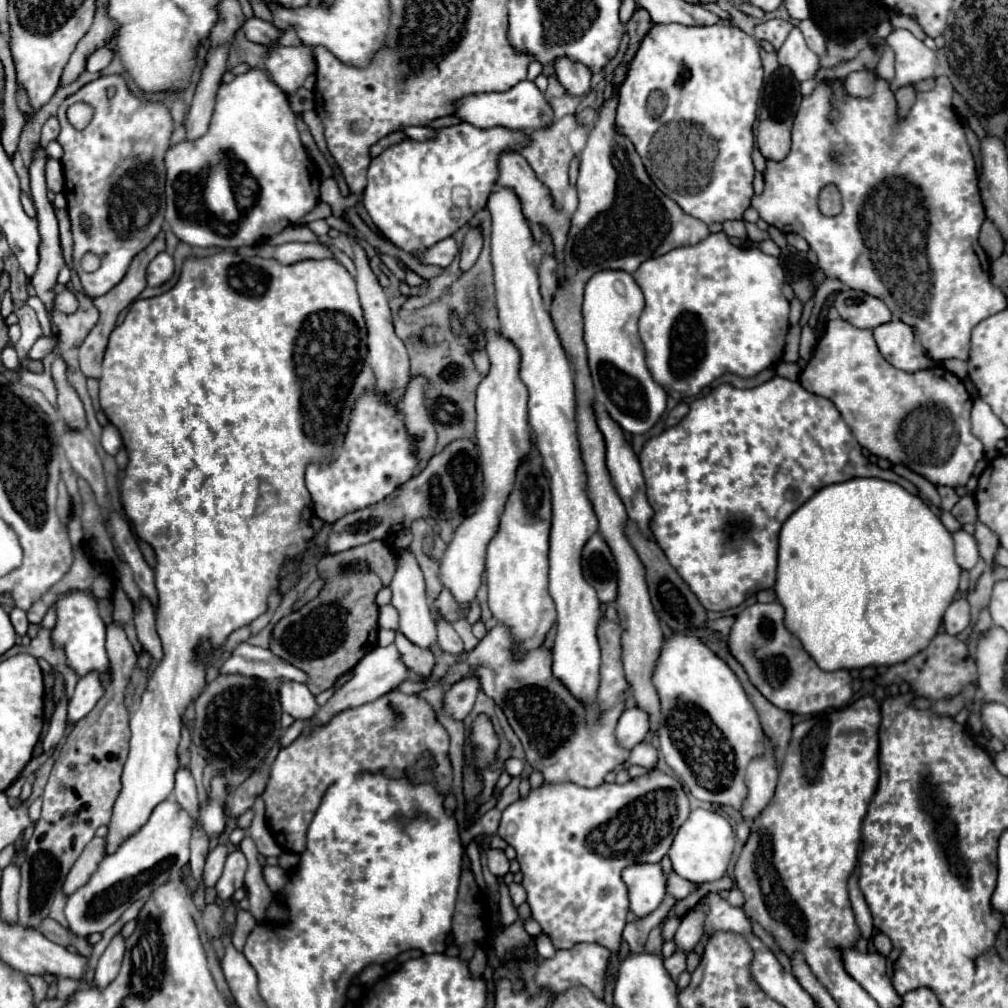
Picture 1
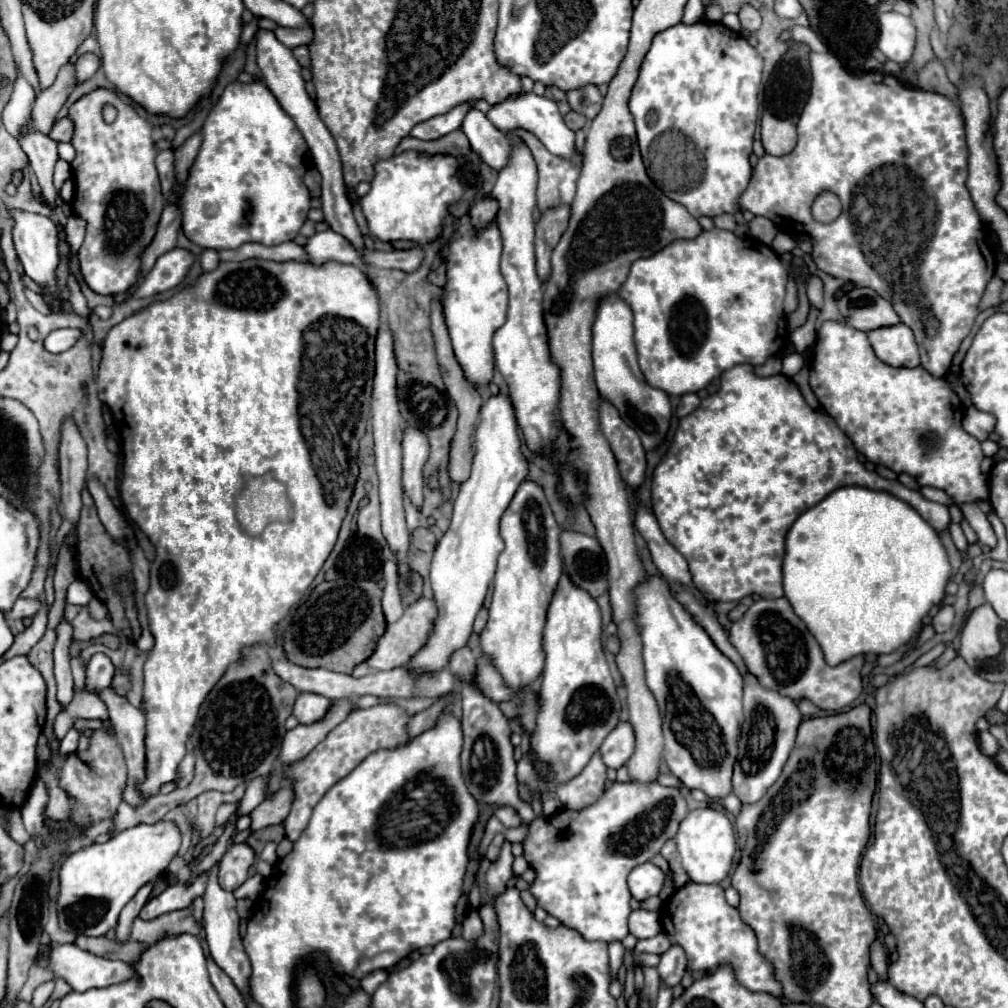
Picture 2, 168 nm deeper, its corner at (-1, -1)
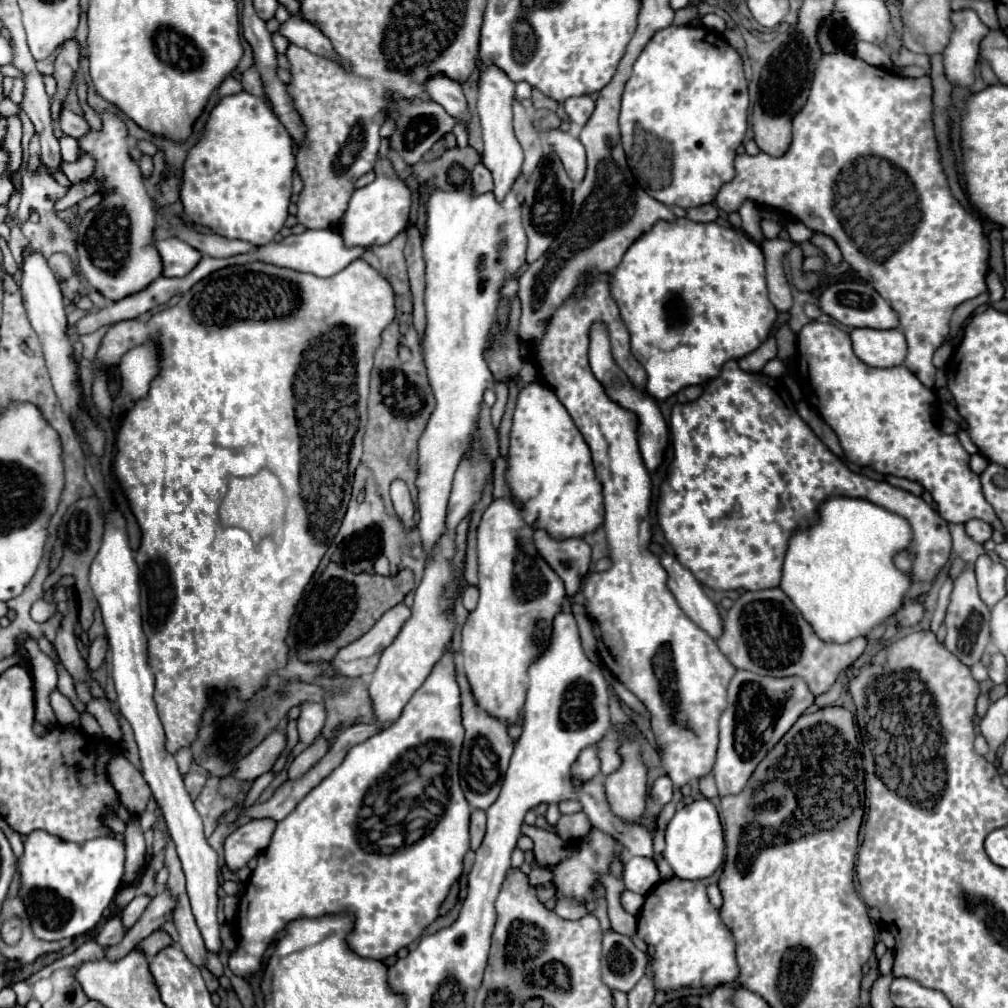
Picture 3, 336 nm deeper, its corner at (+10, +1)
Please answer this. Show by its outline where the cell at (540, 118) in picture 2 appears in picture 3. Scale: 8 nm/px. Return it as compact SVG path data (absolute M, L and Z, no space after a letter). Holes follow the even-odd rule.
M559 129L539 131L539 135L543 135L547 139L547 143L553 147L553 151L557 151L557 155L563 161L563 167L565 167L567 175L575 183L581 183L583 177L585 177L585 169L587 169L585 147L581 145L581 141L575 139L575 137L571 137L569 133L559 131Z

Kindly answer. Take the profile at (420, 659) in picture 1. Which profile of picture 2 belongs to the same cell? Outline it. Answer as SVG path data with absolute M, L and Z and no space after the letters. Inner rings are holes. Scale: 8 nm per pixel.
M420 597L416 603L412 603L410 607L404 609L404 615L386 627L386 633L380 637L376 651L372 653L372 657L366 661L368 667L378 669L378 671L388 671L394 667L404 667L410 663L410 659L428 643L432 629L434 629L434 621L438 617L438 607L434 599L424 599Z

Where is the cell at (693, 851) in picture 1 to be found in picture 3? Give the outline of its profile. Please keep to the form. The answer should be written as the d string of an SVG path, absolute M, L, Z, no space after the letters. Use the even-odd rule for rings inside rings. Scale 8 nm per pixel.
M699 799L683 809L679 809L667 825L665 831L667 847L663 851L665 859L673 867L673 873L681 879L705 879L711 877L725 859L723 827L715 805L709 799Z

